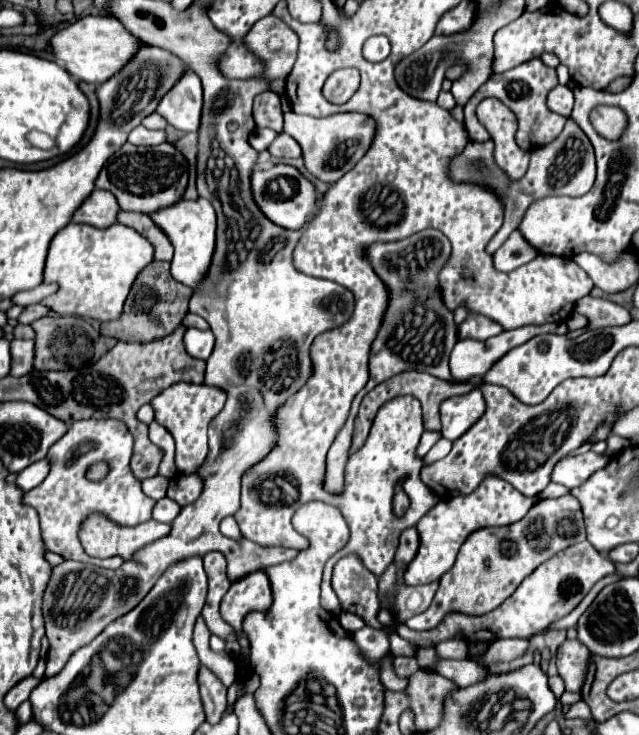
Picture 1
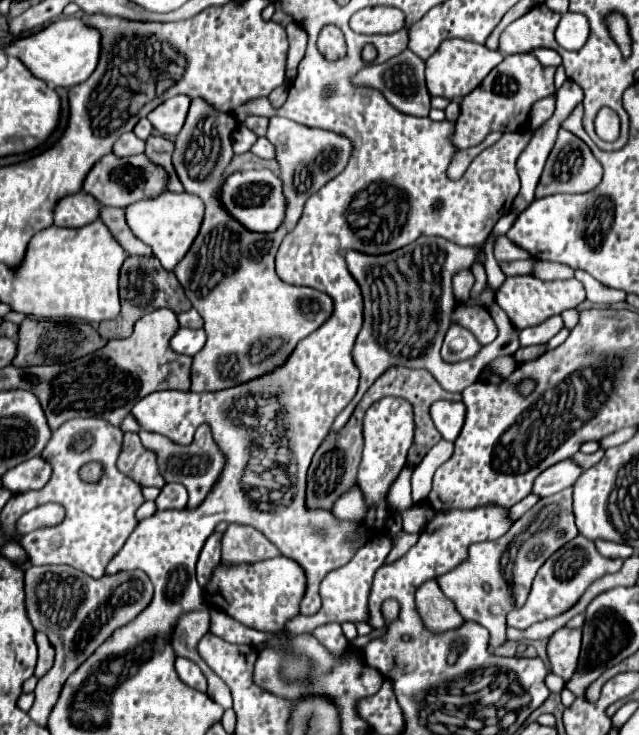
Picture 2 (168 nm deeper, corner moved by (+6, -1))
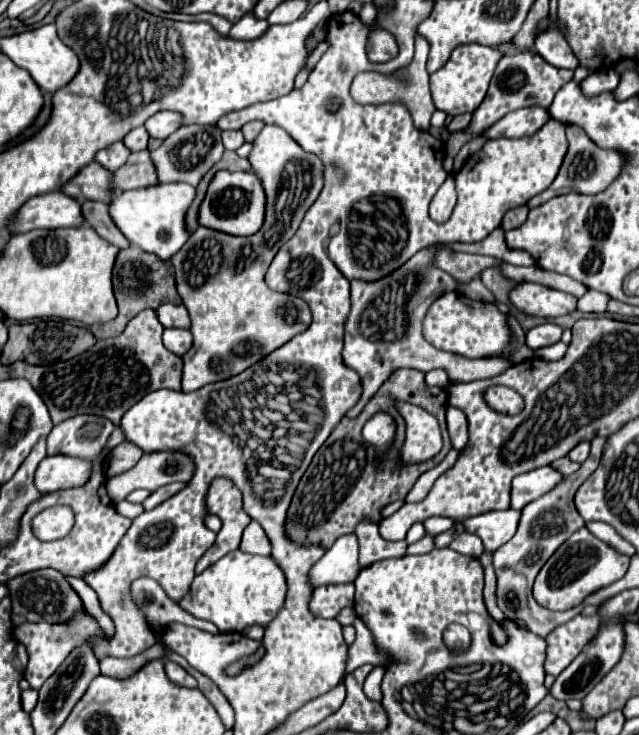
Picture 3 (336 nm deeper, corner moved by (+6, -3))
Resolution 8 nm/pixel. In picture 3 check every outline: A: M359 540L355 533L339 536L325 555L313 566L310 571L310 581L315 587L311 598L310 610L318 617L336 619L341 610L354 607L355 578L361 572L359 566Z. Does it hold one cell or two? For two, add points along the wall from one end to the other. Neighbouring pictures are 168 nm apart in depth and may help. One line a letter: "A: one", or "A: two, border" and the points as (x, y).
A: two, border (353, 582), (325, 583), (315, 588)

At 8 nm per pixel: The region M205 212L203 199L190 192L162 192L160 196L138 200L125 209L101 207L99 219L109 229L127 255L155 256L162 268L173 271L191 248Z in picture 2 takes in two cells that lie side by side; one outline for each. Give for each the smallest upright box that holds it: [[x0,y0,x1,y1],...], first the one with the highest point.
[[124,190,205,271],[99,207,152,256]]

